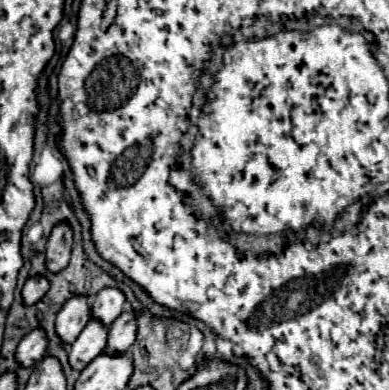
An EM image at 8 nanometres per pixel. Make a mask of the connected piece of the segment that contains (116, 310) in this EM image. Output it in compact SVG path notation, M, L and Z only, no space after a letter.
M104 287L92 299L92 317L100 319L104 325L110 325L124 309L126 297L118 287Z

